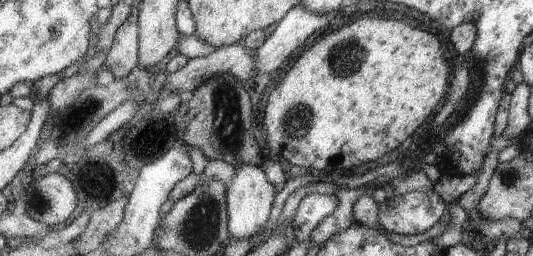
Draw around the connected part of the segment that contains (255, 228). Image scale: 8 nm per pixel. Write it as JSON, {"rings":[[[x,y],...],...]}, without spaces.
{"rings":[[[241,164],[235,169],[231,186],[226,191],[226,206],[228,212],[228,234],[238,239],[253,240],[253,236],[259,232],[265,222],[269,220],[271,204],[275,198],[275,186],[269,184],[265,172],[260,166],[251,166],[251,164]]]}

